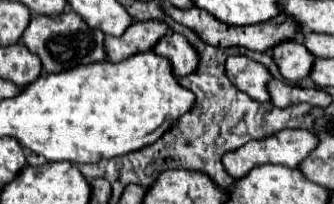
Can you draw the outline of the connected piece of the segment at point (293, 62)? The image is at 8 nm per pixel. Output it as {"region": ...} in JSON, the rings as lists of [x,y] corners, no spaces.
{"region":[[[284,42],[284,46],[274,46],[272,58],[280,74],[290,82],[296,82],[308,76],[314,62],[314,56],[306,50],[304,44],[298,44],[298,42]]]}

